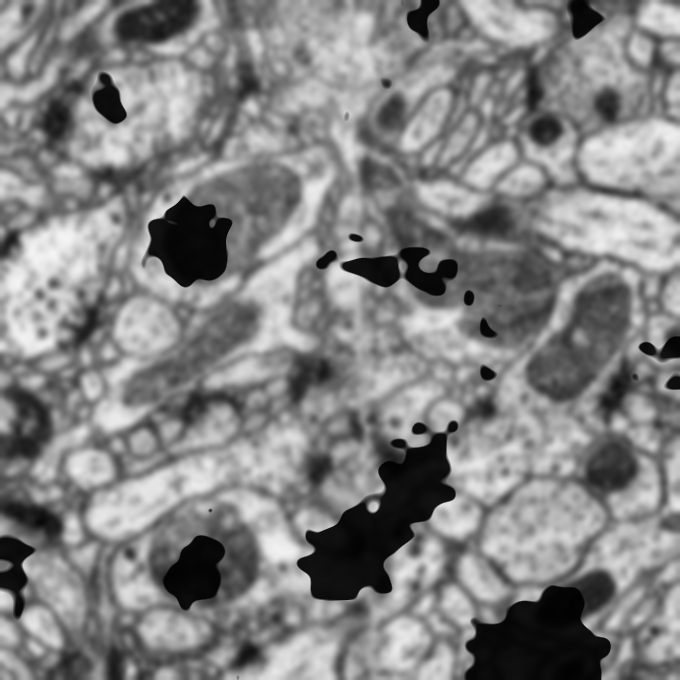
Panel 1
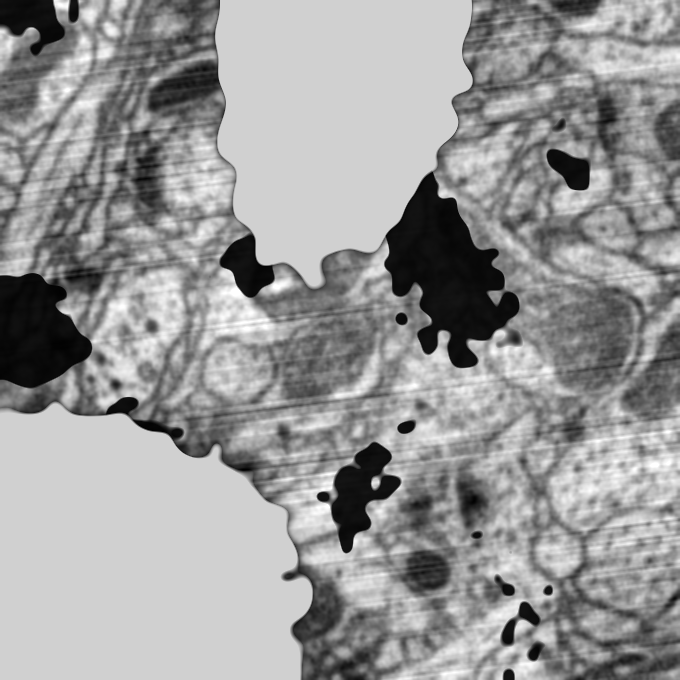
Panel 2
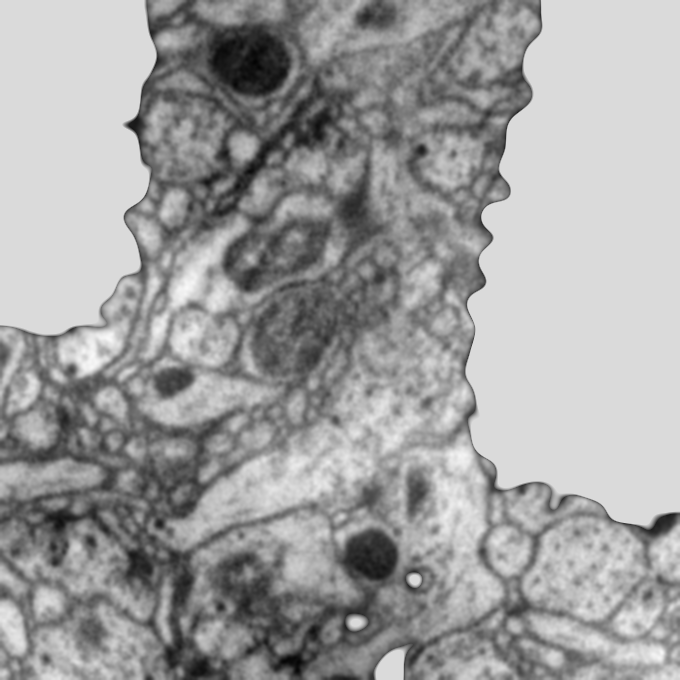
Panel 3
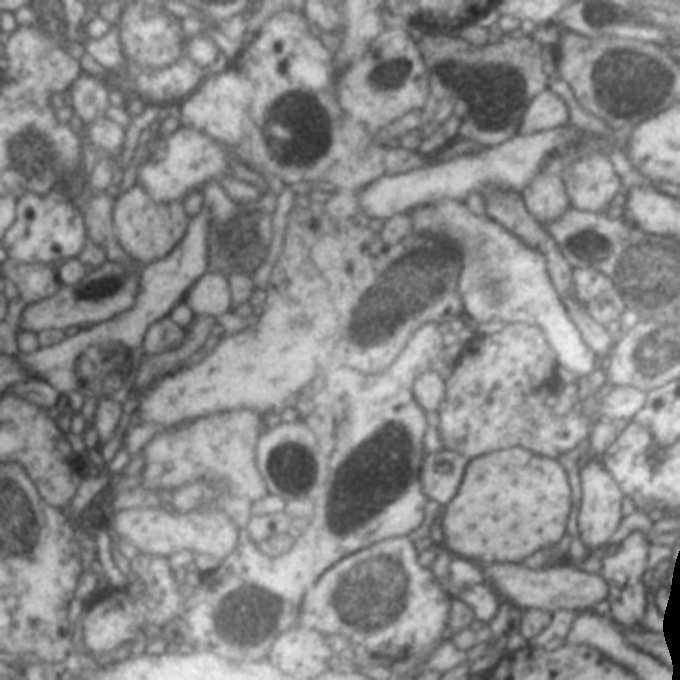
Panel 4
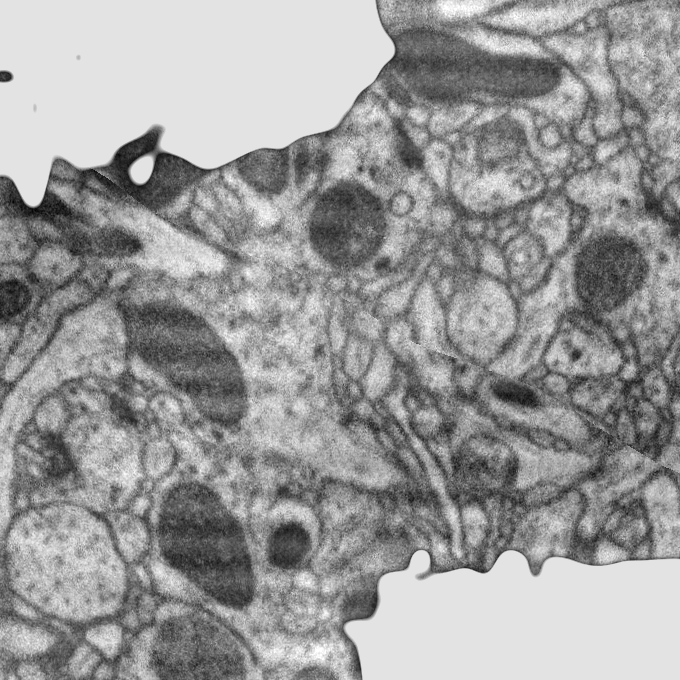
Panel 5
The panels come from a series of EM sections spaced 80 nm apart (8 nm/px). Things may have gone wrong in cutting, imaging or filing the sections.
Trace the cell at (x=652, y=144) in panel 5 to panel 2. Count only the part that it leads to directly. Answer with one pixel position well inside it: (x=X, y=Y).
(x=21, y=79)

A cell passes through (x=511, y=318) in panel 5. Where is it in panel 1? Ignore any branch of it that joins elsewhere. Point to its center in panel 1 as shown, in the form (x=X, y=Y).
(x=143, y=327)

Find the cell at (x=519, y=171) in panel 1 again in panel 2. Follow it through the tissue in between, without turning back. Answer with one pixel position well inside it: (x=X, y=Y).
(x=611, y=226)

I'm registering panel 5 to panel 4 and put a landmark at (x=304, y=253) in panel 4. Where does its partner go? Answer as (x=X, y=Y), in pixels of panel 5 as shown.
(x=298, y=330)

